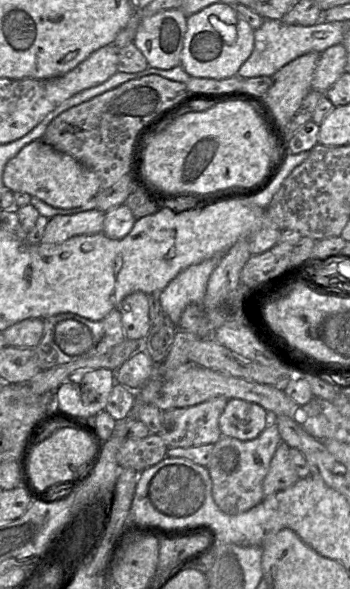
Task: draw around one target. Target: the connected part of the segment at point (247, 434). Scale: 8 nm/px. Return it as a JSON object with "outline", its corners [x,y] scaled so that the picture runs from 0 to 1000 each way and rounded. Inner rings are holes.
{"outline":[[[660,676],[626,710],[634,739],[711,749],[734,744],[774,715],[774,703],[749,689]]]}

